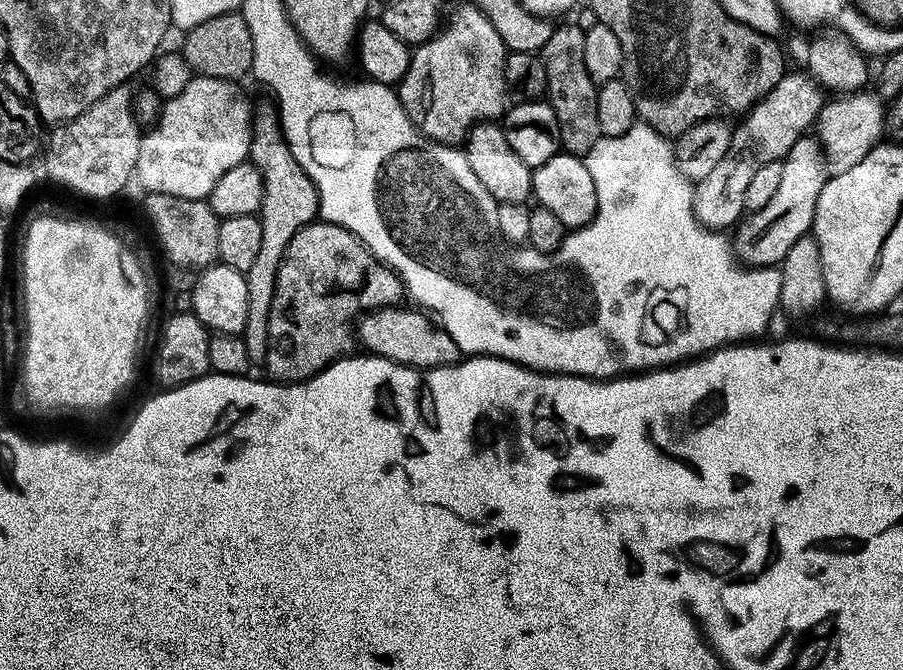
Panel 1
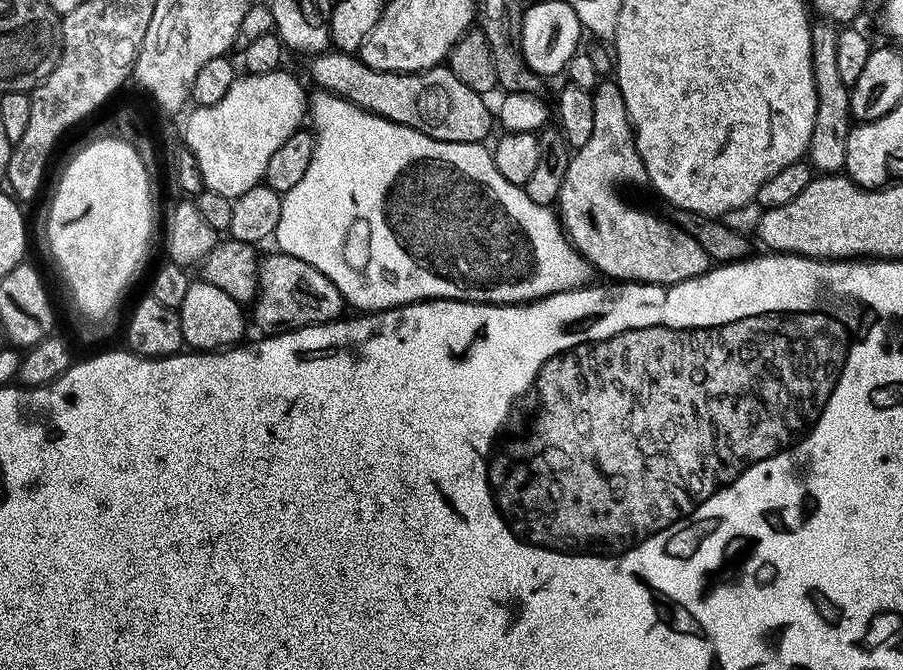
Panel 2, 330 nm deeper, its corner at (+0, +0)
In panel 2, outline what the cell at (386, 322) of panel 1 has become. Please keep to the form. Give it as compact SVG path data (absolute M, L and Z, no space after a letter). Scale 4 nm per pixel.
M275 254L263 257L258 268L258 291L254 303L250 308L250 316L256 319L256 324L268 334L275 334L281 330L305 328L311 324L329 324L332 320L339 320L345 315L346 301L344 296L322 274L322 270L314 270L310 262L302 262L302 258Z

